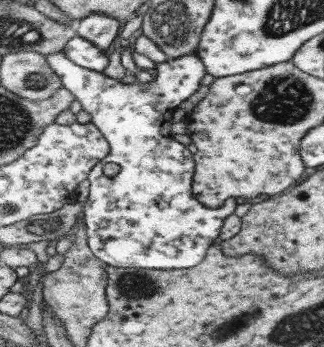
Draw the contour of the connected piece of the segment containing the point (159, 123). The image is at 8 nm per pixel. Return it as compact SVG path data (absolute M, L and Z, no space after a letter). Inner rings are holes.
M61 52L47 54L45 57L62 79L64 87L82 102L82 110L91 116L91 122L100 128L111 147L108 156L93 168L88 178L90 188L89 196L84 202L83 220L93 253L107 265L153 271L179 271L179 268L189 270L204 263L209 248L220 242L226 219L235 214L240 205L237 200L229 199L221 208L207 208L201 200L197 200L193 192L196 158L187 145L175 140L171 130L175 108L201 88L201 82L208 74L204 62L195 54L169 59L157 67L155 79L143 85L137 80L132 84L123 84L121 79L83 68ZM109 162L121 167L114 177L103 174L103 165Z

